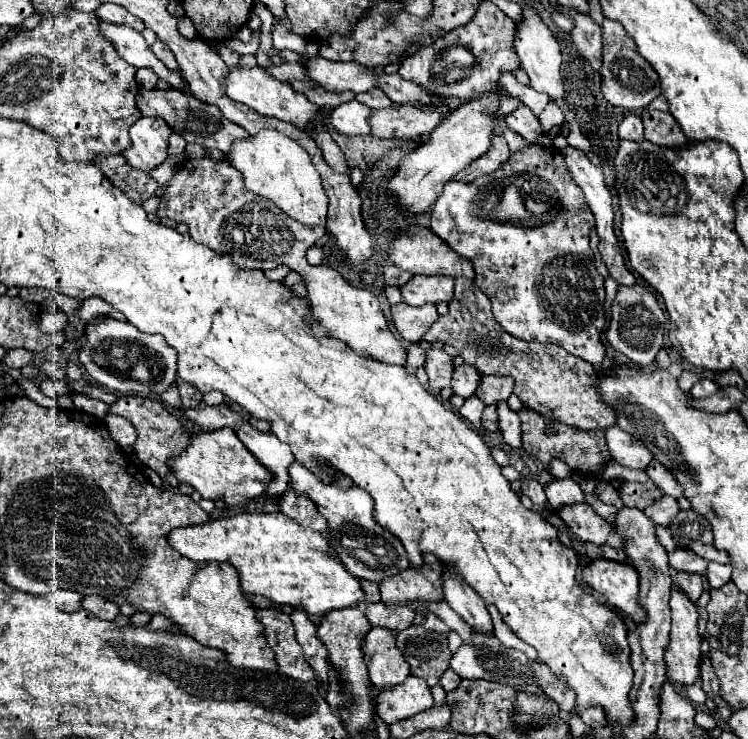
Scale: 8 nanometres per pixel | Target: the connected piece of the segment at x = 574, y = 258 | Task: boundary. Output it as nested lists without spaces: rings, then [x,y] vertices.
[[[524,149],[514,157],[512,165],[512,175],[510,175],[510,161],[498,169],[498,173],[480,177],[472,183],[460,183],[460,181],[448,181],[444,185],[444,193],[438,197],[438,201],[432,207],[432,217],[430,217],[430,229],[442,237],[456,253],[466,257],[476,271],[476,285],[480,291],[492,301],[492,313],[496,321],[502,325],[504,331],[510,335],[524,339],[524,341],[540,341],[540,343],[556,343],[562,345],[566,351],[570,351],[576,357],[582,357],[590,361],[594,367],[602,365],[604,361],[604,343],[602,343],[602,329],[604,329],[604,277],[598,275],[594,261],[592,261],[592,249],[590,249],[590,231],[594,229],[594,215],[588,209],[588,203],[584,199],[582,189],[574,185],[572,177],[566,173],[566,167],[562,165],[562,155],[556,149]]]

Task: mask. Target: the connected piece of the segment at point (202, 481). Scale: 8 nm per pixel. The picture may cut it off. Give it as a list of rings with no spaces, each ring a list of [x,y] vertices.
[[[224,427],[218,431],[198,431],[194,433],[190,445],[186,451],[182,451],[178,457],[170,461],[172,473],[178,477],[178,481],[192,485],[202,499],[212,501],[224,501],[228,507],[238,507],[242,503],[248,503],[252,499],[258,499],[266,493],[270,481],[274,479],[274,473],[270,473],[268,467],[264,467],[236,437],[234,429]]]

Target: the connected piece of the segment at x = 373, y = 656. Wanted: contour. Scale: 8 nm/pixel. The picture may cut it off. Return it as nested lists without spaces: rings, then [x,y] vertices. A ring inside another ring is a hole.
[[[372,627],[364,637],[364,661],[378,691],[392,689],[410,677],[410,665],[404,661],[394,637],[396,633],[382,627]]]

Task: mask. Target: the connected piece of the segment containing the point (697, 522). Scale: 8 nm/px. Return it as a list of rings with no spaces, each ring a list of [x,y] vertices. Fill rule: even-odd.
[[[680,511],[680,515],[670,523],[670,531],[678,547],[692,549],[706,561],[728,563],[726,553],[718,553],[718,549],[714,549],[710,525],[706,525],[706,519],[698,517],[694,511]]]

